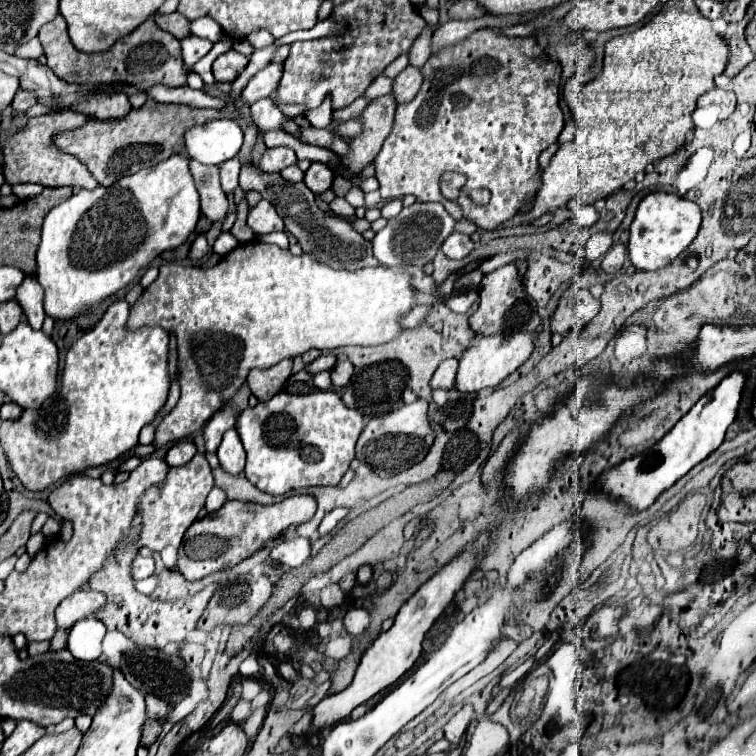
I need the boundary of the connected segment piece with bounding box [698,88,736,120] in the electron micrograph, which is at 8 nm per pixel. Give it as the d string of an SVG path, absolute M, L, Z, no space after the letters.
M712 88L710 92L706 92L698 98L698 106L708 106L708 104L718 106L718 118L726 120L726 116L730 116L730 112L734 112L736 96L734 96L734 92L728 92L722 88Z

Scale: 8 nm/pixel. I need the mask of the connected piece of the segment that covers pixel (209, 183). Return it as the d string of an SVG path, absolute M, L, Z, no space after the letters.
M190 158L190 172L194 176L194 182L200 194L202 214L212 222L224 220L228 212L228 198L220 186L218 166L204 166Z

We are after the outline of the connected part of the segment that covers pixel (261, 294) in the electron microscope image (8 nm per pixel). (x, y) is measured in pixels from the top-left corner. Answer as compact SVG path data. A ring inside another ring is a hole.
M248 242L246 246L240 244L236 250L232 250L228 256L222 258L222 262L218 262L212 268L196 268L196 266L178 266L178 264L164 264L160 266L160 274L156 278L156 282L144 290L144 294L138 298L138 302L130 308L130 318L128 318L128 328L138 328L138 326L162 326L164 330L172 330L178 338L178 360L180 360L180 368L182 368L182 376L180 376L180 400L178 404L158 422L156 426L156 434L154 434L154 446L162 448L162 446L170 446L178 440L184 440L188 436L192 436L196 430L200 430L208 418L212 418L212 414L216 414L218 410L222 410L226 406L226 402L238 392L240 386L244 384L248 372L252 368L270 368L274 364L278 364L284 358L294 358L300 356L312 348L316 350L334 350L340 346L376 346L376 344L384 344L394 340L394 336L398 336L398 332L402 332L402 318L416 306L416 288L412 286L412 276L404 270L404 268L386 268L386 266L376 266L376 268L362 268L362 270L332 270L326 264L316 262L314 258L310 258L308 254L302 256L292 256L288 250L282 250L274 244L262 244L262 242Z

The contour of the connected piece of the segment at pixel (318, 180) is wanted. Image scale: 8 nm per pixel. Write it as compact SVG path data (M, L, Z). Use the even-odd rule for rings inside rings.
M312 162L312 166L308 168L306 176L304 176L304 184L314 192L314 194L322 194L326 192L334 182L334 172L322 164L322 162Z

